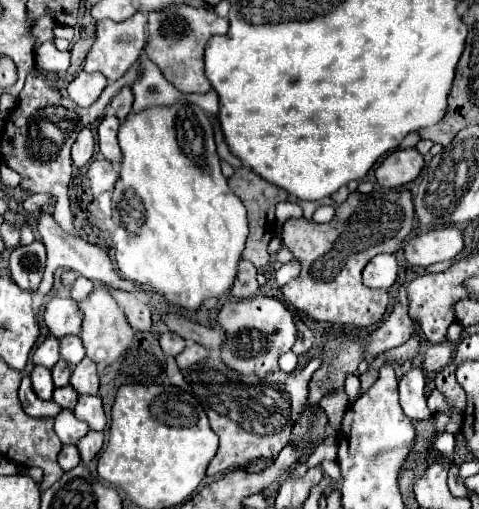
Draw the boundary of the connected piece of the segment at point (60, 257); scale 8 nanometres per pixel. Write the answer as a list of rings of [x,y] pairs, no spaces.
[[[42,210],[40,216],[38,216],[38,234],[40,234],[42,244],[46,246],[46,252],[48,252],[48,262],[46,262],[44,278],[42,278],[42,282],[40,282],[38,292],[48,294],[48,290],[52,288],[52,282],[54,282],[52,276],[54,276],[56,268],[68,268],[68,270],[74,268],[76,272],[80,272],[82,276],[86,276],[86,278],[90,278],[90,280],[94,280],[94,282],[102,282],[102,284],[106,284],[106,286],[122,288],[122,290],[128,290],[128,292],[134,290],[134,284],[132,284],[130,280],[124,280],[124,278],[120,278],[118,274],[114,274],[114,266],[112,266],[108,254],[106,254],[100,246],[88,244],[88,242],[80,240],[78,236],[72,236],[72,234],[64,232],[64,230],[54,222],[52,214],[46,212],[46,210]]]

